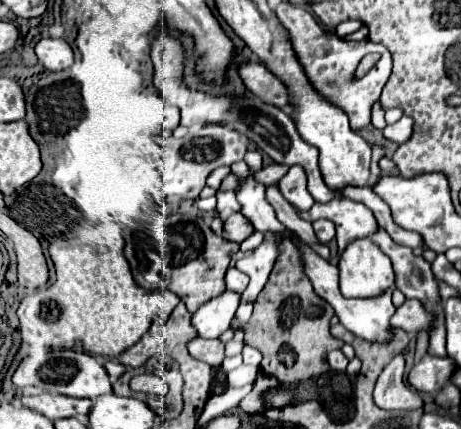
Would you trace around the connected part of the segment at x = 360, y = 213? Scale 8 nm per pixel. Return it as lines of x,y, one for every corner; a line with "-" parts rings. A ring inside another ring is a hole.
333,199
329,203
315,203
307,212
298,212
302,219
317,221
317,219
329,219
337,227
337,243
339,249
345,249
347,243
359,237
371,235
375,231
377,223
371,211
357,201
351,199

